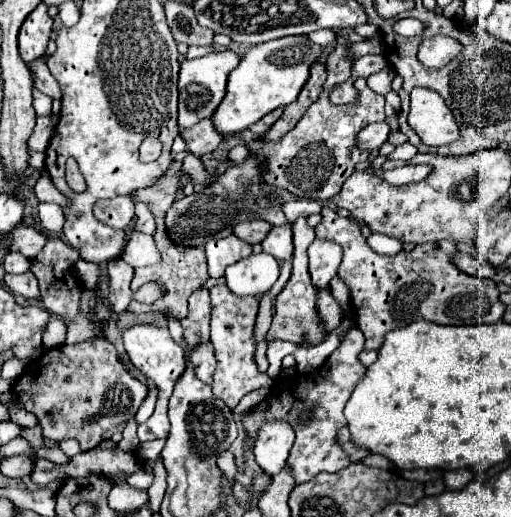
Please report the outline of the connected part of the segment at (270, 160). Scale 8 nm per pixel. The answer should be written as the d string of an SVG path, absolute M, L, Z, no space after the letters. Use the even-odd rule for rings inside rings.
M337 35L335 49L327 57L327 81L323 85L323 91L317 103L313 103L313 107L305 111L301 121L291 131L287 131L279 141L253 139L247 143L249 153L257 155L261 163L259 171L261 171L261 179L265 185L273 189L285 189L299 199L327 201L341 189L345 179L351 177L351 173L355 171L355 165L363 161L361 159L363 153L357 147L357 133L367 123L385 119L385 113L383 113L385 99L373 93L367 87L365 79L357 79L355 87L359 89L359 101L351 105L333 105L327 99L329 91L337 83L343 83L345 79L351 77L351 65L353 61L349 57L349 41L343 35ZM315 155L321 161L315 161Z

